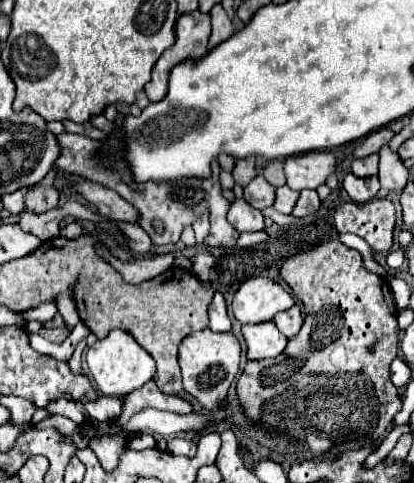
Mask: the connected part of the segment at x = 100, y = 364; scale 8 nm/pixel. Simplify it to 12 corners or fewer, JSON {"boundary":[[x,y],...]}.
{"boundary":[[112,330],[86,360],[104,396],[140,390],[154,358]]}

